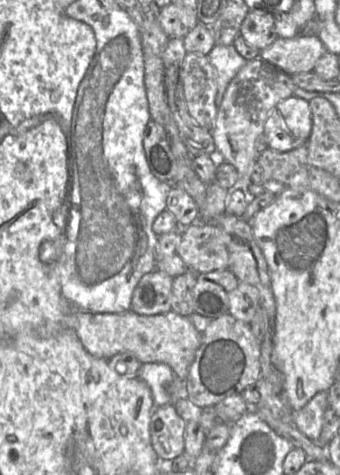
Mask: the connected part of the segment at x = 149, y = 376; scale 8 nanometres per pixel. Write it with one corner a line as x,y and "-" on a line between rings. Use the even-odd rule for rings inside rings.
145,363
138,372
150,388
155,407
171,404
168,386
175,379
172,368
164,363

